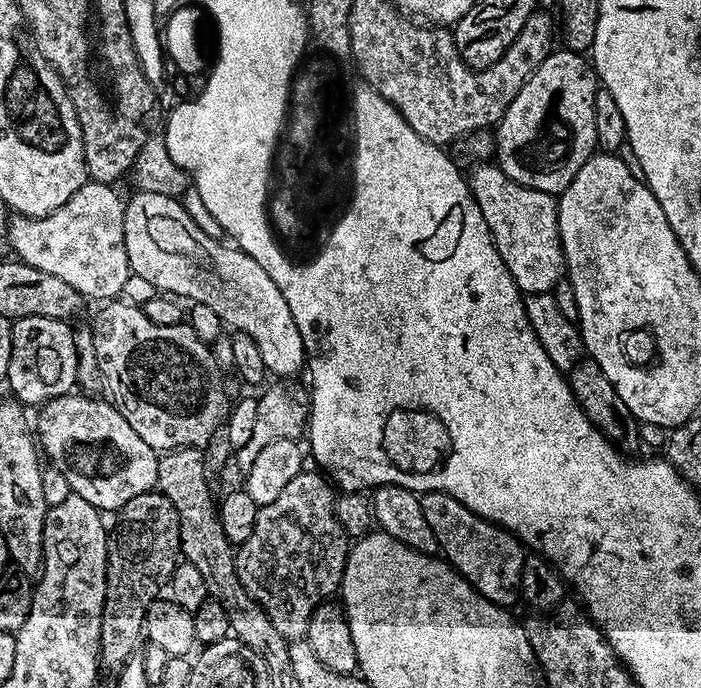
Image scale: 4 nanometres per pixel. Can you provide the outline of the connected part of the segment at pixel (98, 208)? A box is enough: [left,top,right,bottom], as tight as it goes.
[8,182,130,302]

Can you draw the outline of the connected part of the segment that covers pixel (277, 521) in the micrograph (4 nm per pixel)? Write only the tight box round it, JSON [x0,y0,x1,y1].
[235,470,350,642]

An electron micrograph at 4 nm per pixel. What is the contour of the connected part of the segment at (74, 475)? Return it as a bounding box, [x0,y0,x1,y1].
[34,395,158,514]

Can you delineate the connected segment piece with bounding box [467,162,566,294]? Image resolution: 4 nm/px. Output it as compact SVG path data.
M480 162L467 177L468 188L472 191L486 226L494 238L506 270L520 287L521 293L552 292L556 285L565 279L564 251L558 230L558 200L551 192L534 190L508 179L507 174L495 163Z

